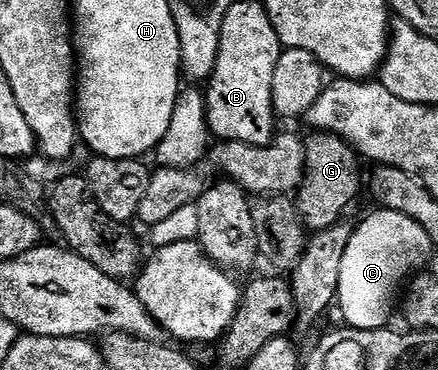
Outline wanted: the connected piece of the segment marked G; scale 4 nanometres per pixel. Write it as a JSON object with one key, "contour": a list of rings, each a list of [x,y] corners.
{"contour":[[[314,130],[309,134],[313,135],[304,136],[303,139],[305,144],[305,175],[301,179],[300,187],[295,192],[295,202],[301,223],[306,232],[312,233],[342,222],[343,215],[341,215],[341,211],[348,209],[349,202],[356,197],[357,189],[361,185],[361,179],[357,174],[361,171],[362,160],[350,143],[346,143],[337,135],[332,135],[330,131]]]}

